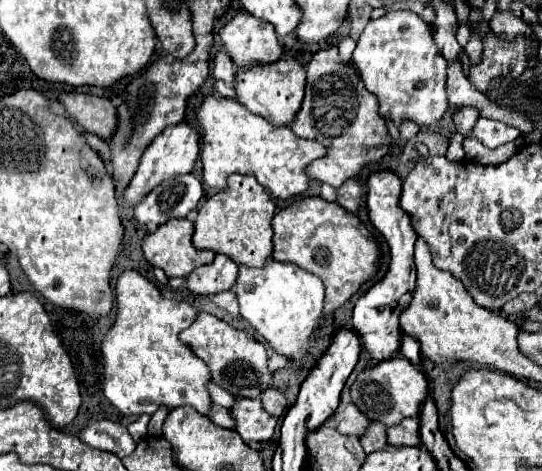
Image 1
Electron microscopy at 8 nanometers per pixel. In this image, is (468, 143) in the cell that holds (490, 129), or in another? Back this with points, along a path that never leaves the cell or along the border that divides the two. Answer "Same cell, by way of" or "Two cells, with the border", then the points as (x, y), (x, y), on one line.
Two cells, with the border (470, 137), (476, 138), (478, 141), (483, 142), (485, 146), (495, 149), (517, 140), (522, 134)

